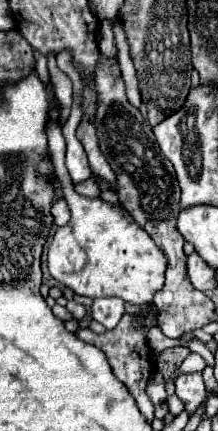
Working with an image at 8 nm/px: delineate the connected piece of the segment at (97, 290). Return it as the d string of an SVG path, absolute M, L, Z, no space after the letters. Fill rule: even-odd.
M52 108L48 114L50 134L48 150L56 168L56 174L62 182L64 198L70 208L70 226L68 232L54 234L48 246L48 270L64 286L72 288L80 296L104 298L116 296L128 304L150 306L152 296L164 286L166 258L158 246L148 238L148 234L122 210L120 204L108 204L104 200L86 198L76 194L65 164L66 140L58 124L58 112Z

